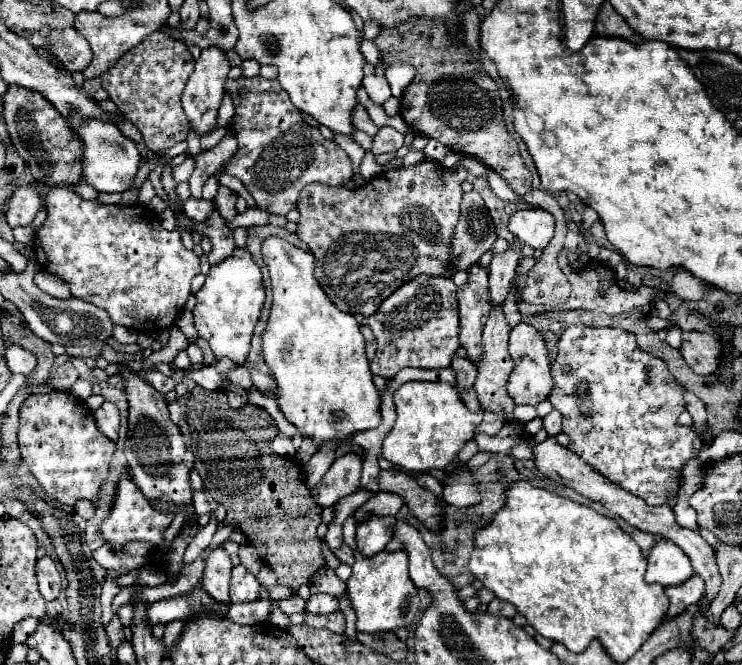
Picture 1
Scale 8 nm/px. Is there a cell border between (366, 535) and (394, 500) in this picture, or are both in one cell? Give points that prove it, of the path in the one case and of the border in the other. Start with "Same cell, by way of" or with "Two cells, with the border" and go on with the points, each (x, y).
Two cells, with the border (357, 524), (361, 524), (361, 521), (365, 521), (367, 517), (373, 515), (383, 517), (396, 517)

